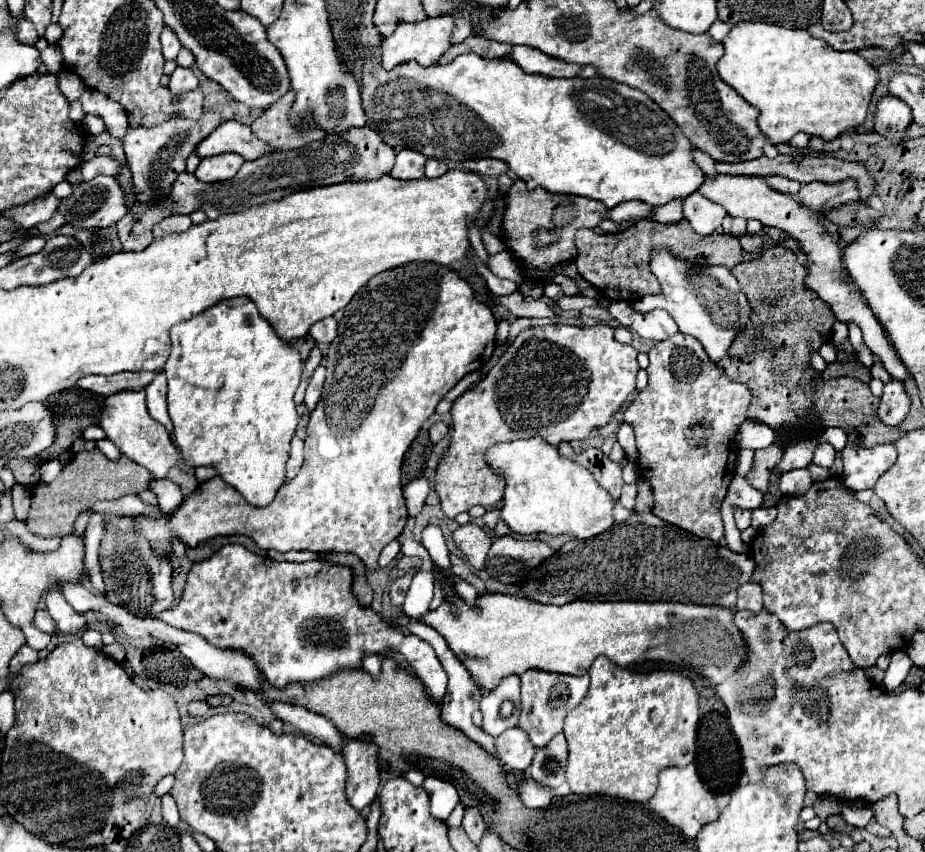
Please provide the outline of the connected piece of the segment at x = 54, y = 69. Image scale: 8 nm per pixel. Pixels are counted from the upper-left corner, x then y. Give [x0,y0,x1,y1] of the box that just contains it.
[42,45,64,75]

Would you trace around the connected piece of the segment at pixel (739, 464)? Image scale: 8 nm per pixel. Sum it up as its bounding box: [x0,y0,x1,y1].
[736,449,754,477]

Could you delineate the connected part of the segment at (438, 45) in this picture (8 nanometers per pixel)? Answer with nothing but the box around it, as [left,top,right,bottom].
[382,15,454,69]

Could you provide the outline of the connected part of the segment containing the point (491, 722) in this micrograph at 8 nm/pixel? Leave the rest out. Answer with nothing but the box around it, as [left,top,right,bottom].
[480,675,522,737]

